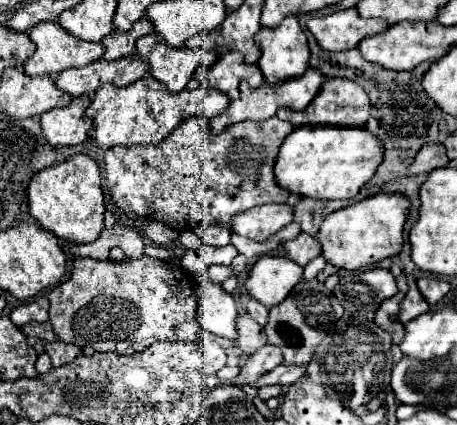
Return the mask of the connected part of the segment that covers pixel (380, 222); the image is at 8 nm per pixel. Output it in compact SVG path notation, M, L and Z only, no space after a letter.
M380 193L358 201L346 209L330 213L316 235L322 243L322 255L326 263L338 269L354 271L360 267L374 265L386 257L396 257L402 249L402 227L406 221L408 207L410 203L402 195Z

